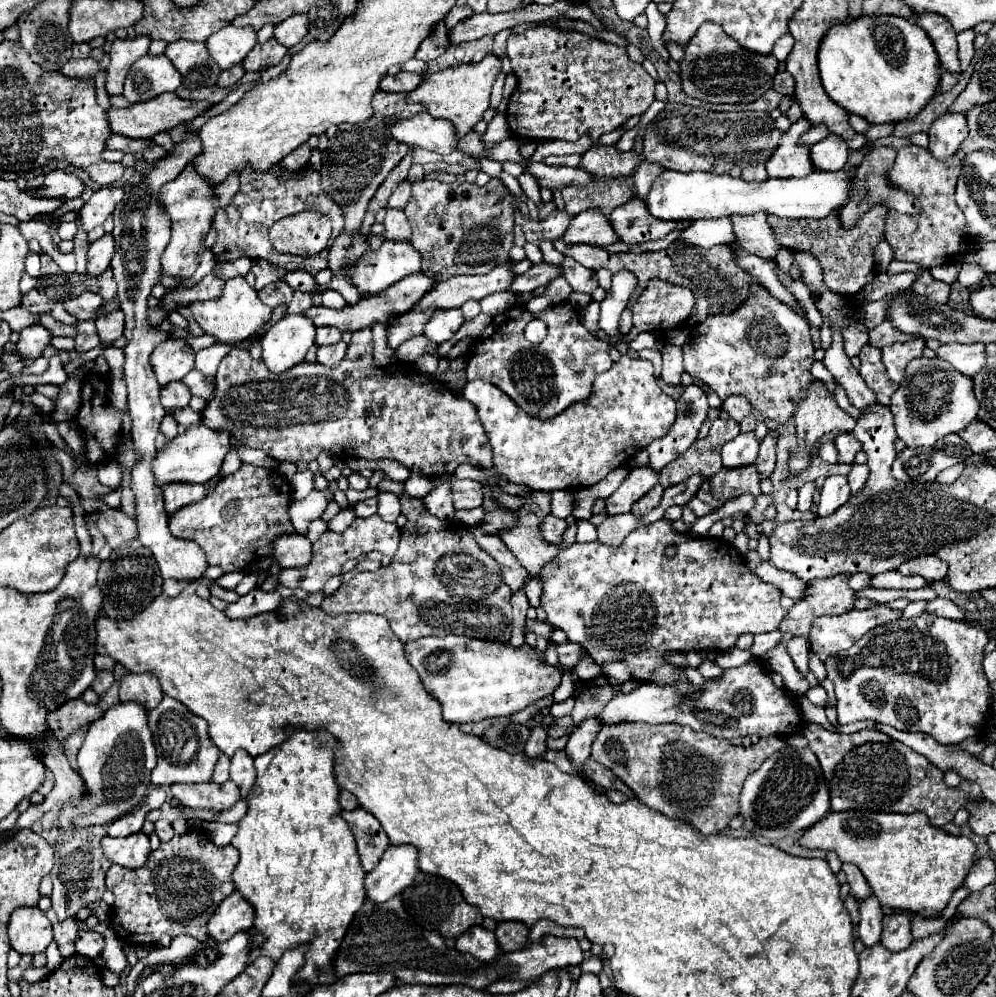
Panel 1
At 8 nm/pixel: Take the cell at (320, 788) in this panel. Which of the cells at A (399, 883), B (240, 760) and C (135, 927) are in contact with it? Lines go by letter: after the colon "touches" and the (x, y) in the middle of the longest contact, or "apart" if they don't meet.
A: touches (364, 887)
B: touches (255, 778)
C: touches (235, 866)

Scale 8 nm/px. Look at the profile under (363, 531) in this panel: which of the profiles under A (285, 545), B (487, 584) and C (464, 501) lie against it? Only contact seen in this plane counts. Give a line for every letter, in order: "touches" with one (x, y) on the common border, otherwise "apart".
A: touches (302, 567)
B: touches (398, 544)
C: apart

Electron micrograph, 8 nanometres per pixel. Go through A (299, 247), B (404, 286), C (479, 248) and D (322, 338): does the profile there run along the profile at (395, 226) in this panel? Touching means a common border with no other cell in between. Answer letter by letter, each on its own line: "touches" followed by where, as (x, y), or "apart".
A: apart
B: apart
C: touches (409, 224)
D: apart

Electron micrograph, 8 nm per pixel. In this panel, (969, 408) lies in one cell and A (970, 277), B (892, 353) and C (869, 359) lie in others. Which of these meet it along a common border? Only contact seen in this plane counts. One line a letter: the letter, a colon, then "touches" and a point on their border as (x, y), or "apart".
A: apart
B: touches (906, 367)
C: touches (893, 394)

